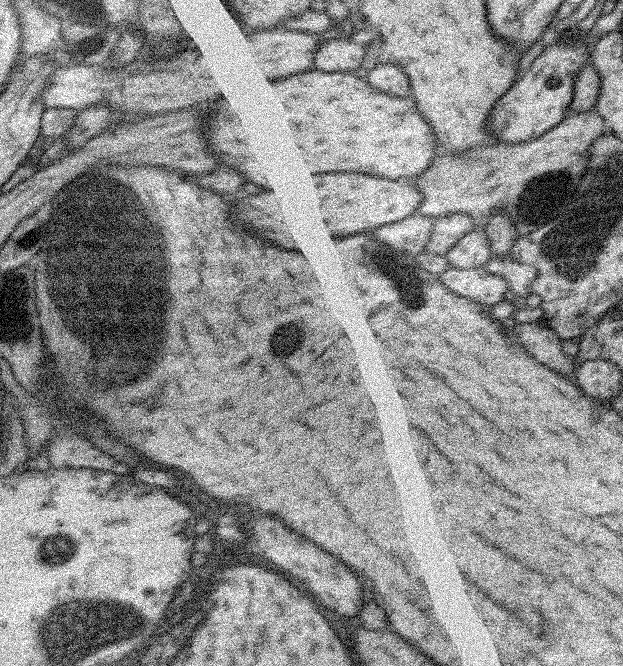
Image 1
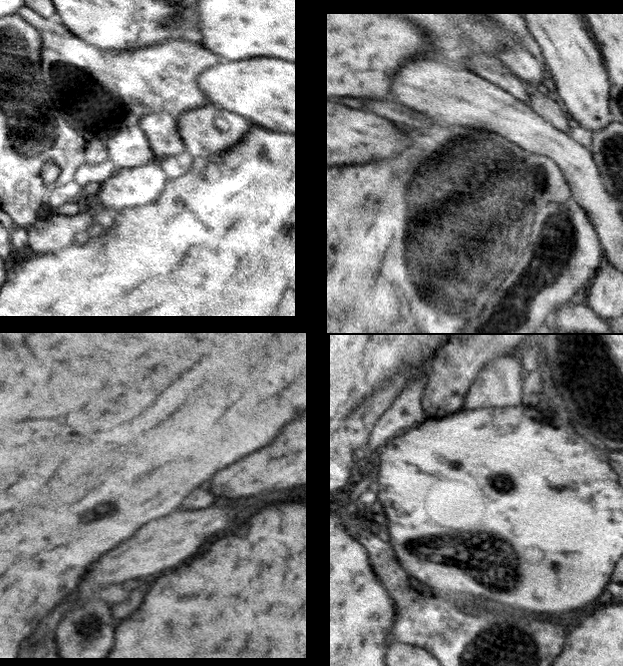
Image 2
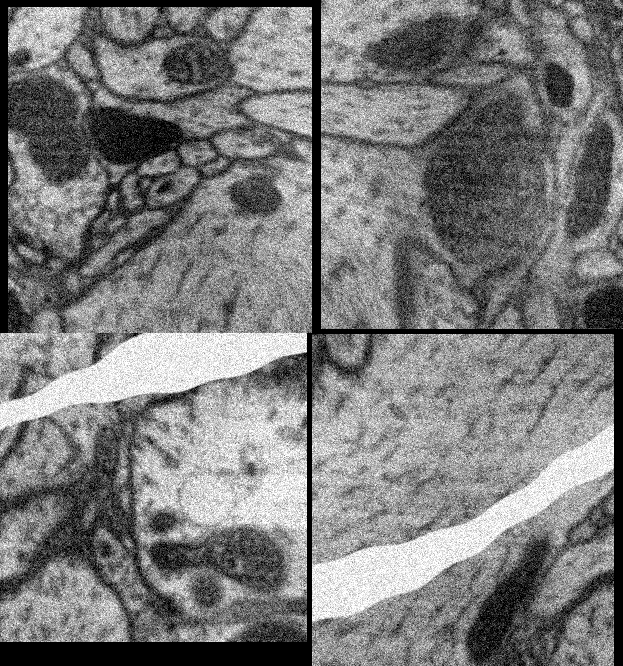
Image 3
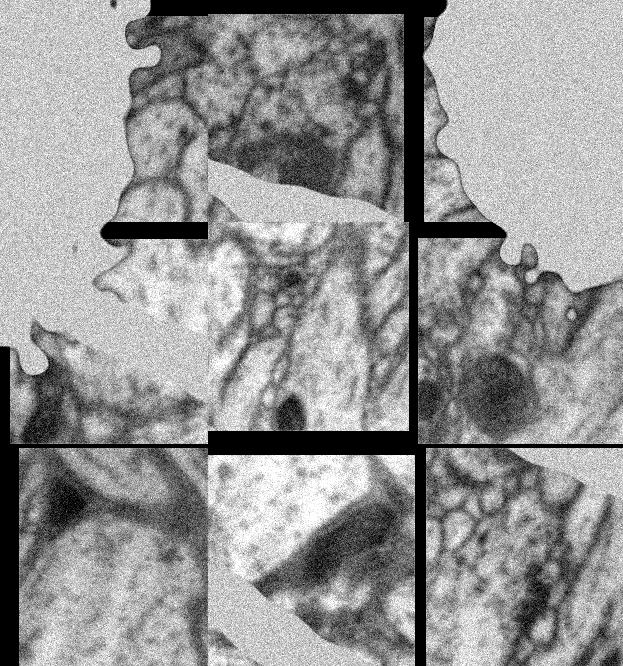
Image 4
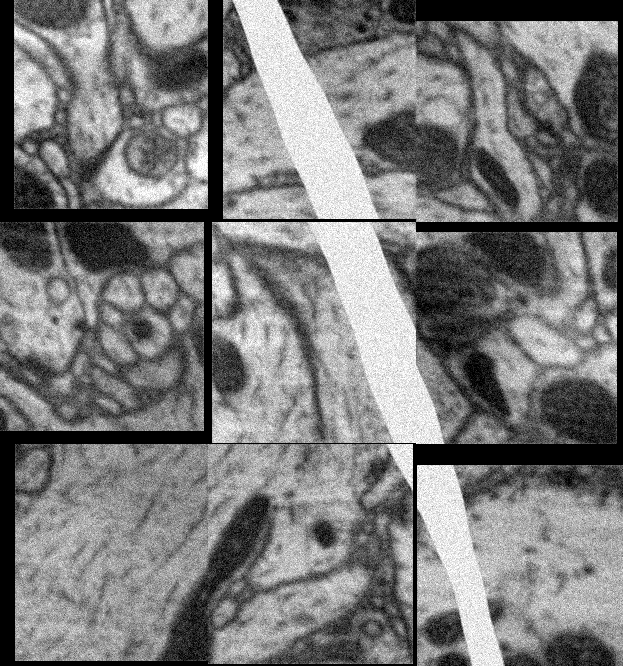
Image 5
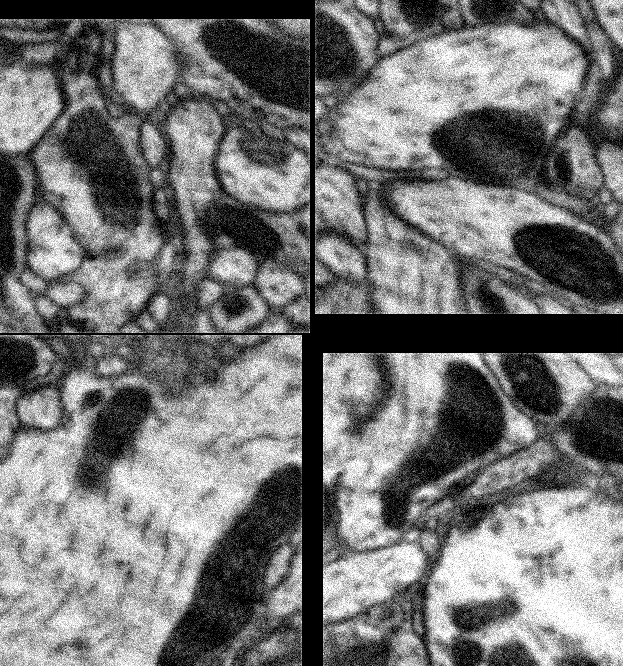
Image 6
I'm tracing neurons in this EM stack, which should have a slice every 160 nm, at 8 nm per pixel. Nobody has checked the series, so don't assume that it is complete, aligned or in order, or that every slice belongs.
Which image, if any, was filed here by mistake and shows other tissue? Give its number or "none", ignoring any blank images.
4

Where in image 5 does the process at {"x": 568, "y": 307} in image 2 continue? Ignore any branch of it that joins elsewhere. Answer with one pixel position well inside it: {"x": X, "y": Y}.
{"x": 542, "y": 344}

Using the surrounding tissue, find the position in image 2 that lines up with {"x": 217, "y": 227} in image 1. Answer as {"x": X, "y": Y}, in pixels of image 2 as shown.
{"x": 371, "y": 142}

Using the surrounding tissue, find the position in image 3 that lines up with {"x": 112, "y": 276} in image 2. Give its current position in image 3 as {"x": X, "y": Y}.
{"x": 156, "y": 266}

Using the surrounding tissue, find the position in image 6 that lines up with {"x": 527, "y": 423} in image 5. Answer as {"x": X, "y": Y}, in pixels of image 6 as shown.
{"x": 583, "y": 441}

